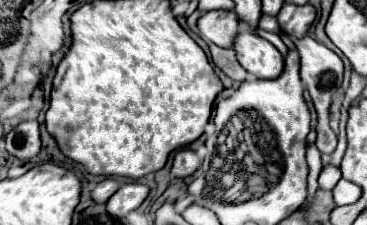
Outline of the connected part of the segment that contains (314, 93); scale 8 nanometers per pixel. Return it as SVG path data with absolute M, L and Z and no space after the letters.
M304 35L302 39L294 41L298 53L300 53L300 77L312 97L312 103L318 111L318 139L316 139L316 147L320 149L320 153L332 153L336 149L336 133L330 129L328 125L328 107L330 101L334 97L334 93L338 91L338 85L342 85L342 75L344 75L344 63L342 59L330 51L326 45L318 43L316 39L312 39L310 35Z

